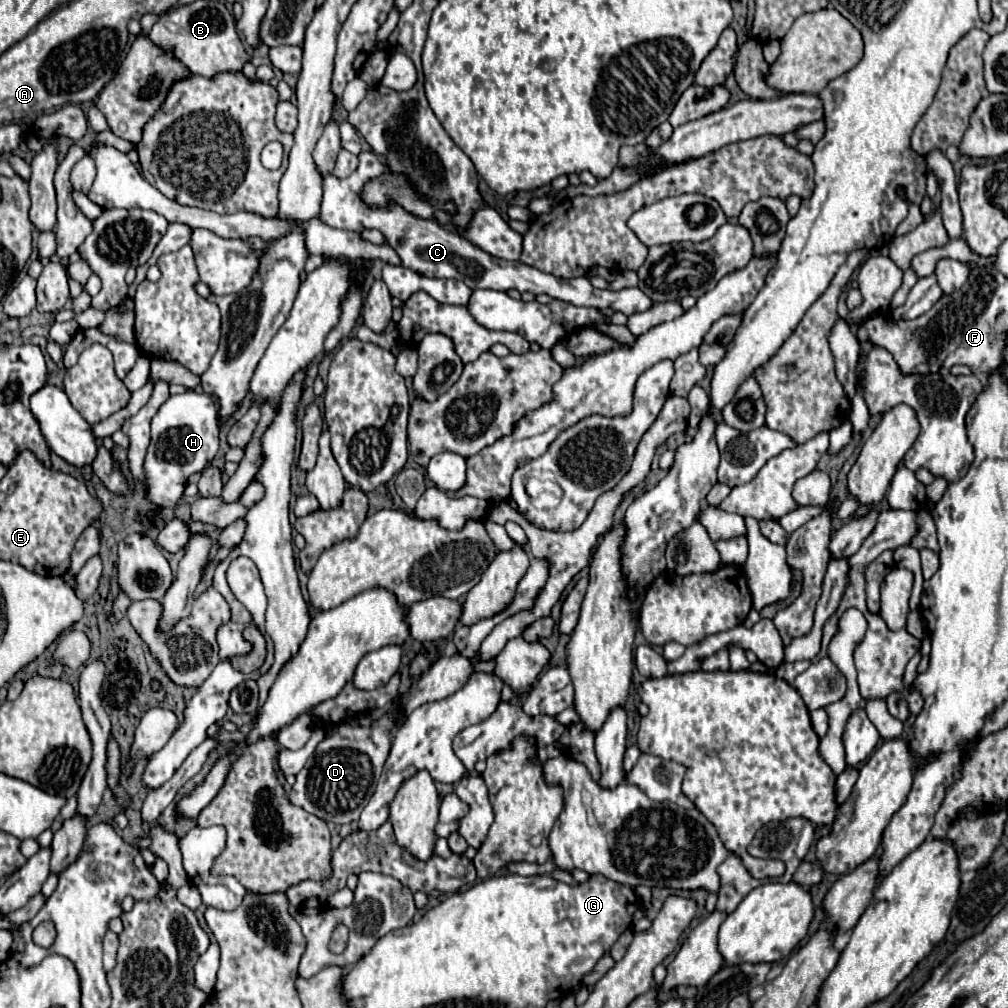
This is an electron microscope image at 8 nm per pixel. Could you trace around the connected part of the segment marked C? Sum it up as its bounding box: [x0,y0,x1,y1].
[318,151,652,315]

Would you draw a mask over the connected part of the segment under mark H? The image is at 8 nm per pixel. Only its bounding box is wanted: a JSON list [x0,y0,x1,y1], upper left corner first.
[146,391,218,509]

